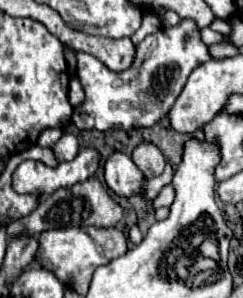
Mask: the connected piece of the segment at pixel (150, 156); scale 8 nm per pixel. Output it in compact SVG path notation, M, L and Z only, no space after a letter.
M143 143L133 151L133 161L135 165L143 171L145 179L153 179L155 175L161 175L165 169L165 157L163 153L151 145L151 143Z

